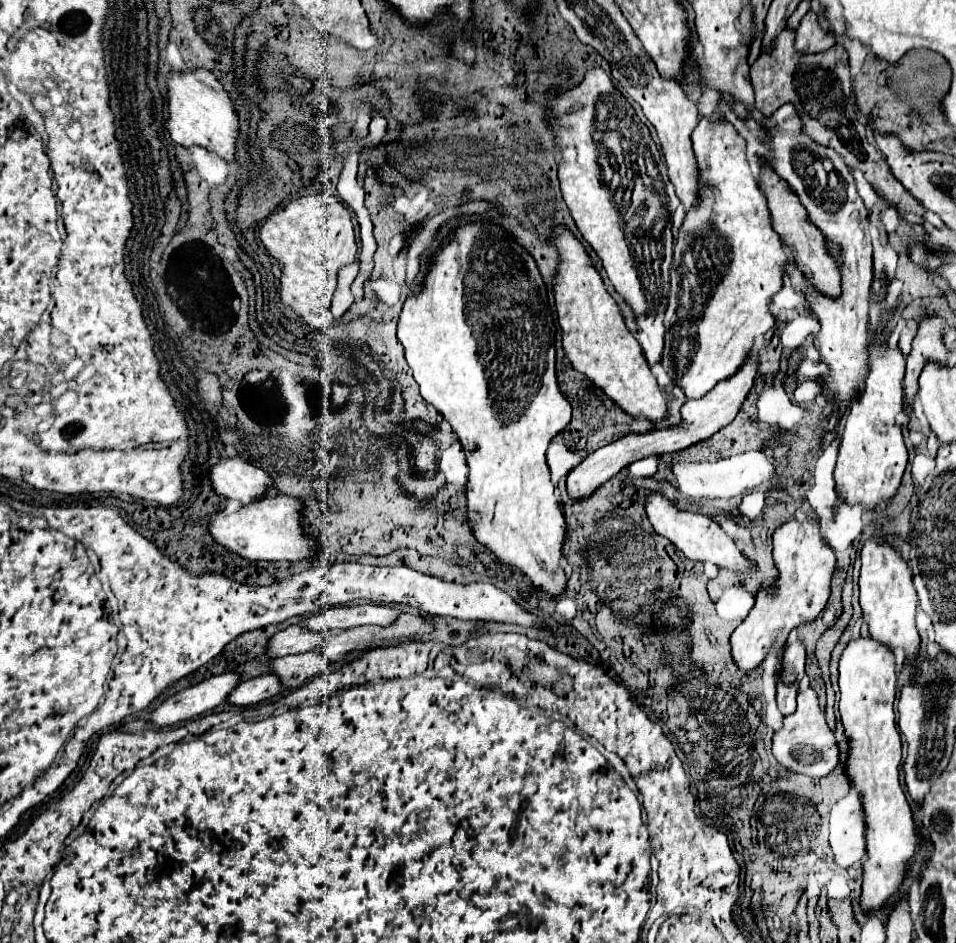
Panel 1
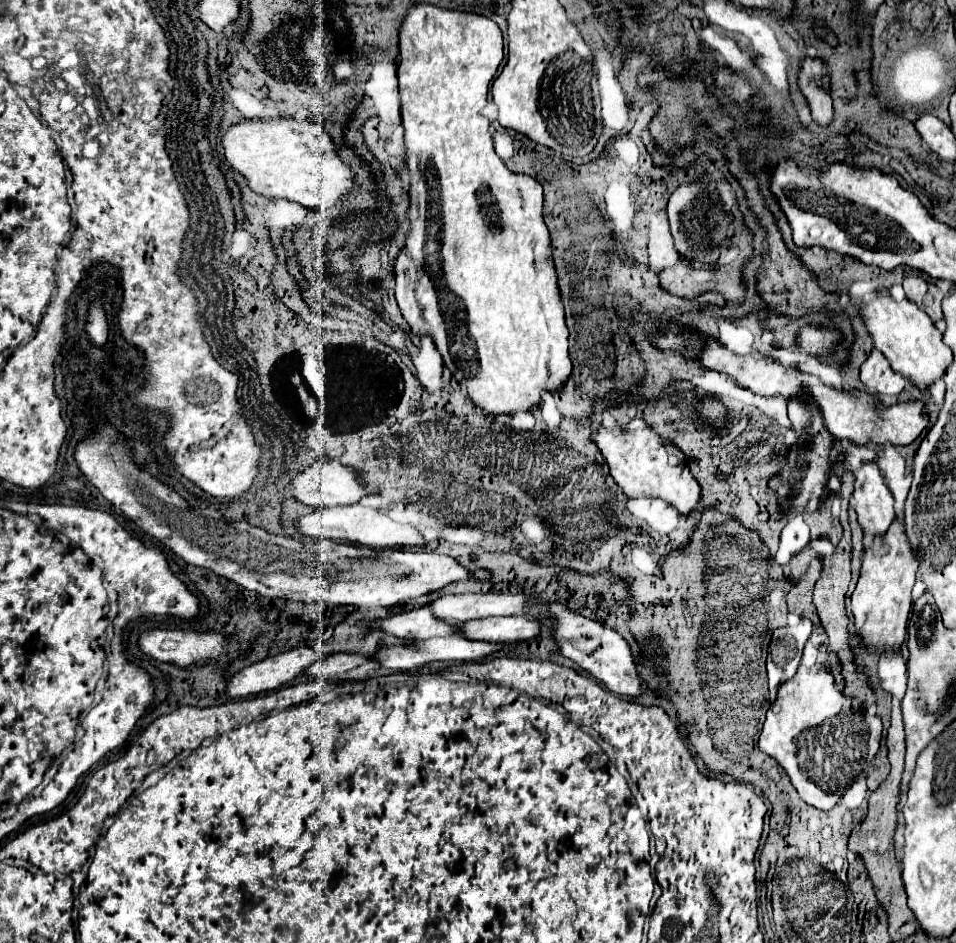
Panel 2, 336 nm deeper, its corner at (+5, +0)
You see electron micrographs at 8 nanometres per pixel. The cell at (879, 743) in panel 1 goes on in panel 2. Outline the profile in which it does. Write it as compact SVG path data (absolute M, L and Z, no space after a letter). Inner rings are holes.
M896 517L884 535L876 535L870 541L870 547L862 557L860 581L852 595L854 623L862 631L868 649L882 651L884 647L902 645L912 609L912 587L916 581L916 571L916 553L906 537L904 523Z

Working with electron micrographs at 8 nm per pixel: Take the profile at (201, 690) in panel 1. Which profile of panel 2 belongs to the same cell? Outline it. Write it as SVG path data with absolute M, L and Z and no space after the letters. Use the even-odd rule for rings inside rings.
M300 647L276 657L268 657L236 673L228 683L228 697L244 699L250 695L280 689L320 659L322 655L312 647Z

